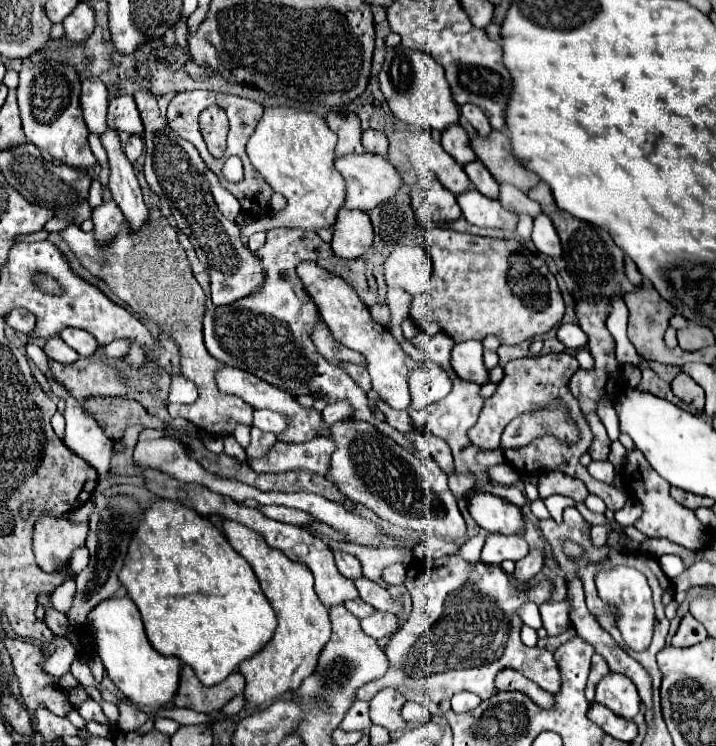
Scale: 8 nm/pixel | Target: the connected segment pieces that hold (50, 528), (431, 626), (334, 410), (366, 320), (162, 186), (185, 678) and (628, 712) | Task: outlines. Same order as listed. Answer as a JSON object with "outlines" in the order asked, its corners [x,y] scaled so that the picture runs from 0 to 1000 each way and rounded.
{"outlines":[[[[67,684],[53,689],[47,702],[47,745],[61,767],[75,767],[92,756],[101,737],[115,732],[123,718],[123,700],[101,700],[95,689],[75,692]]],[[[628,743],[615,751],[606,751],[606,748],[595,748],[595,753],[587,748],[575,751],[570,759],[564,786],[575,796],[578,818],[570,826],[570,831],[561,836],[561,842],[547,853],[545,863],[536,869],[536,874],[545,885],[545,895],[542,895],[539,906],[508,917],[497,928],[500,938],[520,938],[522,930],[536,920],[553,922],[553,898],[561,898],[573,912],[609,906],[612,941],[617,941],[645,925],[656,925],[656,928],[668,930],[673,938],[684,936],[693,930],[690,914],[693,914],[696,901],[701,901],[707,895],[726,901],[729,906],[735,906],[737,912],[743,912],[746,917],[751,917],[757,925],[763,925],[768,930],[782,928],[785,909],[782,909],[782,895],[774,885],[774,877],[760,869],[737,869],[726,858],[726,842],[732,839],[732,834],[723,826],[723,815],[737,807],[746,807],[749,812],[765,807],[771,799],[771,788],[774,788],[768,777],[754,777],[751,783],[726,791],[712,780],[712,772],[698,759],[665,759],[665,756],[645,751],[640,743]]],[[[475,536],[475,539],[466,539],[466,542],[458,542],[453,550],[450,550],[450,558],[453,558],[453,566],[458,568],[466,568],[472,563],[480,563],[480,560],[489,560],[489,555],[494,552],[492,547],[486,547],[486,536]]],[[[419,351],[413,357],[413,367],[425,381],[425,389],[439,402],[447,416],[450,429],[464,442],[466,453],[480,464],[503,472],[514,485],[514,501],[520,507],[520,523],[542,539],[547,547],[570,550],[573,547],[573,528],[570,528],[570,499],[578,493],[578,483],[561,469],[553,453],[545,448],[542,440],[525,434],[517,424],[514,410],[503,402],[497,389],[472,367],[458,365],[455,359],[444,357],[441,351]]],[[[193,121],[187,126],[187,134],[193,139],[193,147],[196,147],[196,155],[201,164],[201,188],[204,188],[201,236],[204,236],[204,244],[223,265],[232,265],[249,308],[254,308],[265,319],[279,351],[291,359],[299,410],[324,408],[335,399],[352,397],[355,391],[360,391],[366,386],[366,381],[372,375],[366,349],[335,324],[332,300],[316,295],[304,284],[304,279],[296,268],[291,244],[285,241],[288,223],[282,220],[279,206],[274,204],[274,198],[268,198],[268,193],[263,193],[260,188],[251,188],[251,182],[246,182],[235,172],[235,166],[223,161],[218,129],[209,121]]],[[[254,893],[251,922],[243,944],[251,949],[268,949],[274,954],[307,952],[324,933],[341,928],[344,912],[335,901],[324,901],[313,914],[302,920],[285,920],[265,893]]],[[[849,901],[832,917],[832,941],[849,946],[858,957],[877,965],[883,965],[894,952],[894,936],[883,912],[877,912],[877,906],[872,903],[858,901]]]]}

